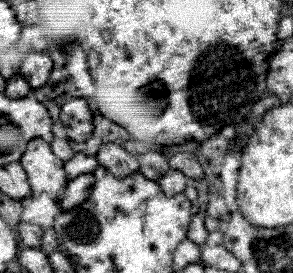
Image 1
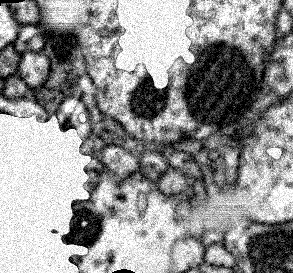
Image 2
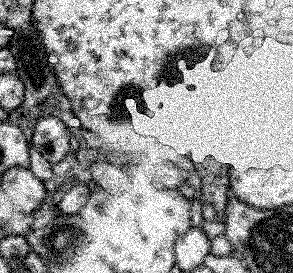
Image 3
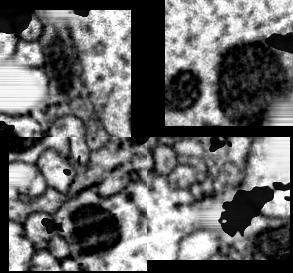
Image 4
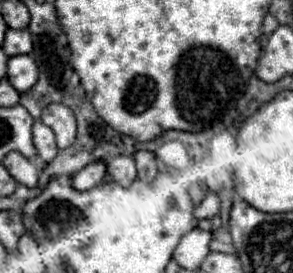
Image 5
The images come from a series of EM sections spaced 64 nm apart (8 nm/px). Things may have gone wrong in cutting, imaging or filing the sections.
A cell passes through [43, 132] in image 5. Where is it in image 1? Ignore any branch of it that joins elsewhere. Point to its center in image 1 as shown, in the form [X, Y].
[61, 148]

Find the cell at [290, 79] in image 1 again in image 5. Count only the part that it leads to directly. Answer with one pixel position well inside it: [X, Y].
[283, 55]

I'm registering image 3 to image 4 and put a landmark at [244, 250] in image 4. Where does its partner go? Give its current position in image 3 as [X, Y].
[238, 242]

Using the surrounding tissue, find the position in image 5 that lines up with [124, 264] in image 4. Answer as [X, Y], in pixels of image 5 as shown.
[109, 255]

